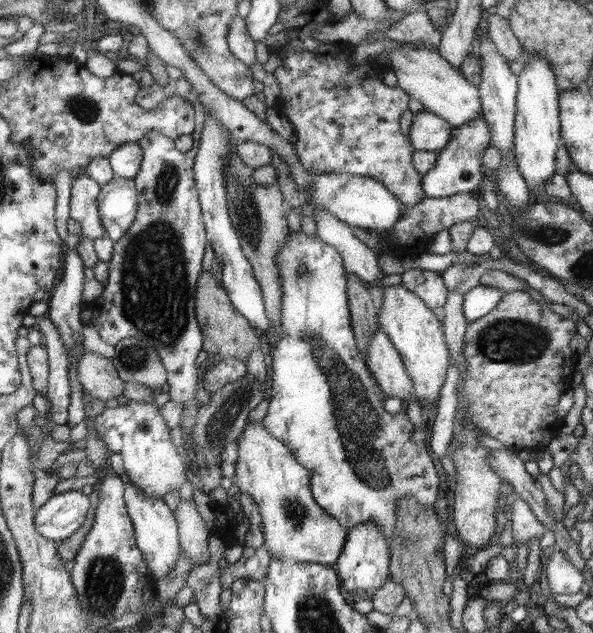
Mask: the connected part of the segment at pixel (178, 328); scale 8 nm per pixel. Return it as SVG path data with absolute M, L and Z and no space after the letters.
M184 77L177 80L170 79L167 86L161 86L154 80L150 86L139 90L137 98L147 106L147 110L155 109L163 101L173 96L181 96L195 111L195 130L191 133L194 145L187 152L179 151L174 145L174 139L163 133L151 131L145 134L138 142L142 148L142 161L139 174L135 176L134 183L138 190L138 215L137 220L130 227L126 237L114 244L113 257L109 262L107 284L103 287L101 295L93 299L90 305L93 310L90 323L99 329L99 335L105 342L115 346L119 341L127 338L138 338L149 346L154 346L166 367L169 379L170 400L181 402L183 411L178 427L182 428L184 448L195 447L197 444L193 438L194 426L198 420L199 404L195 402L195 390L199 382L199 372L195 366L195 360L199 352L203 350L203 334L197 324L195 313L195 295L198 278L200 277L201 260L205 252L205 228L203 228L202 206L199 203L198 188L195 185L194 162L199 150L199 140L203 127L205 127L206 110L191 84Z

